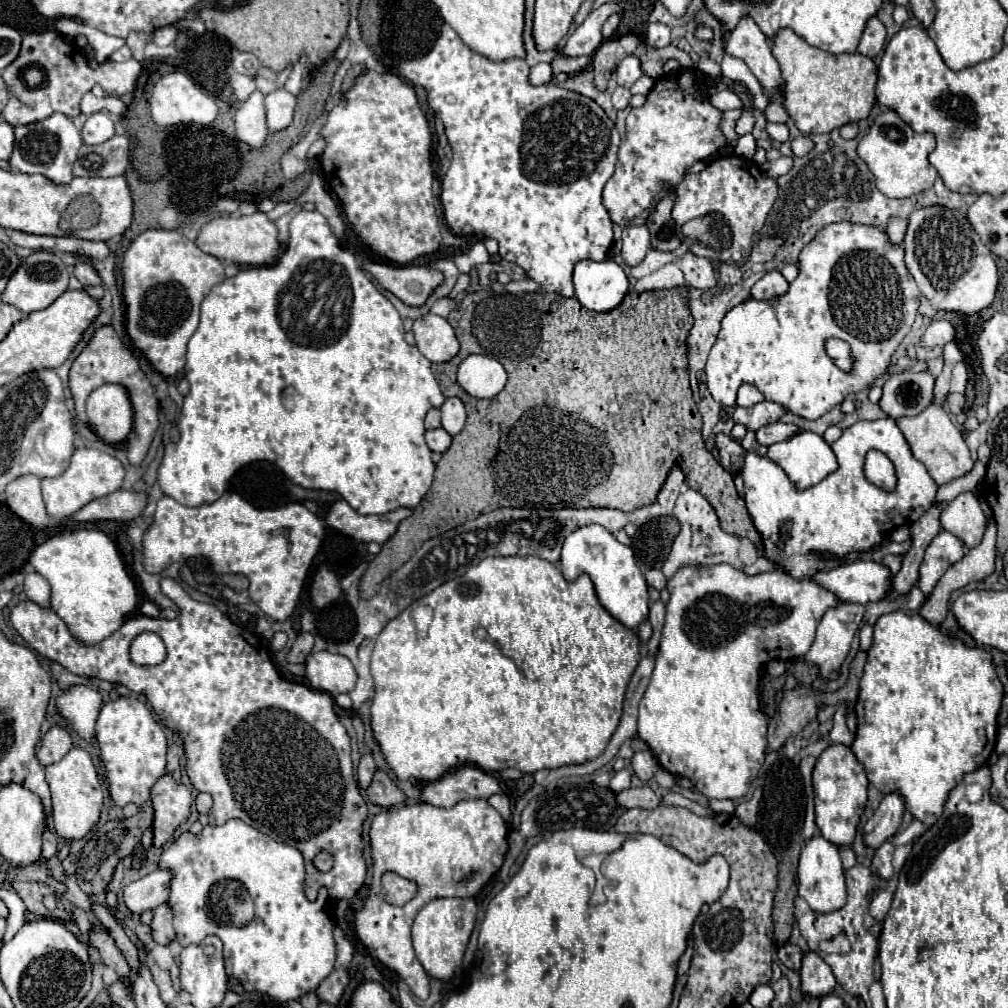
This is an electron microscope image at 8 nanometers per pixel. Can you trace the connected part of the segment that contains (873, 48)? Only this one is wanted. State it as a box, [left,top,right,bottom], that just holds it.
[858,17,886,59]

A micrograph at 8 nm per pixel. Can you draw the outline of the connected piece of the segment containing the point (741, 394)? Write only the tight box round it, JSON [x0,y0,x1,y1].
[738,385,764,407]

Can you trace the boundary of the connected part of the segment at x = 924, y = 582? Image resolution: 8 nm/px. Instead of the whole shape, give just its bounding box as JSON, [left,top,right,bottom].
[918,531,966,595]

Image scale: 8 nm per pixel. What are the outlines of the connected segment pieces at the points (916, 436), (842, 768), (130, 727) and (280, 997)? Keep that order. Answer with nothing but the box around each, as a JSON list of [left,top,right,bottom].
[[896,341,974,485],[814,745,866,845],[96,697,166,807],[158,819,334,1003]]

